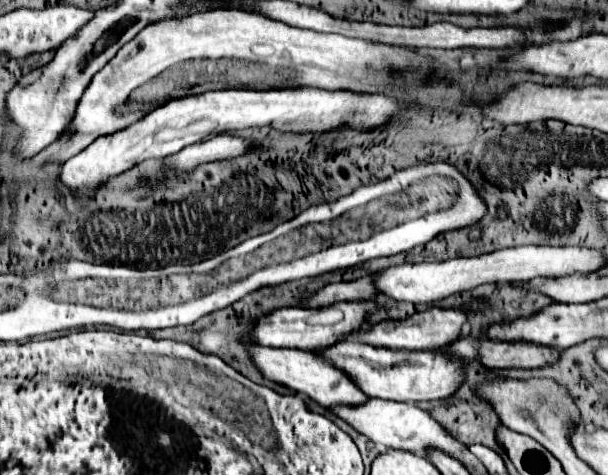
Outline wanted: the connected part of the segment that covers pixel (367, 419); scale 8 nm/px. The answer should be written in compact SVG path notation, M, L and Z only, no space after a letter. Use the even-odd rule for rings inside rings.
M372 397L360 405L330 407L330 411L334 415L338 415L340 419L344 419L348 425L352 425L356 431L360 431L362 435L366 435L376 445L390 447L390 449L404 449L404 451L412 451L418 455L424 455L424 451L428 447L438 447L442 451L452 453L452 457L460 459L460 451L456 451L456 441L450 439L450 435L434 421L434 417L428 411L424 411L412 403L400 403L400 401Z

